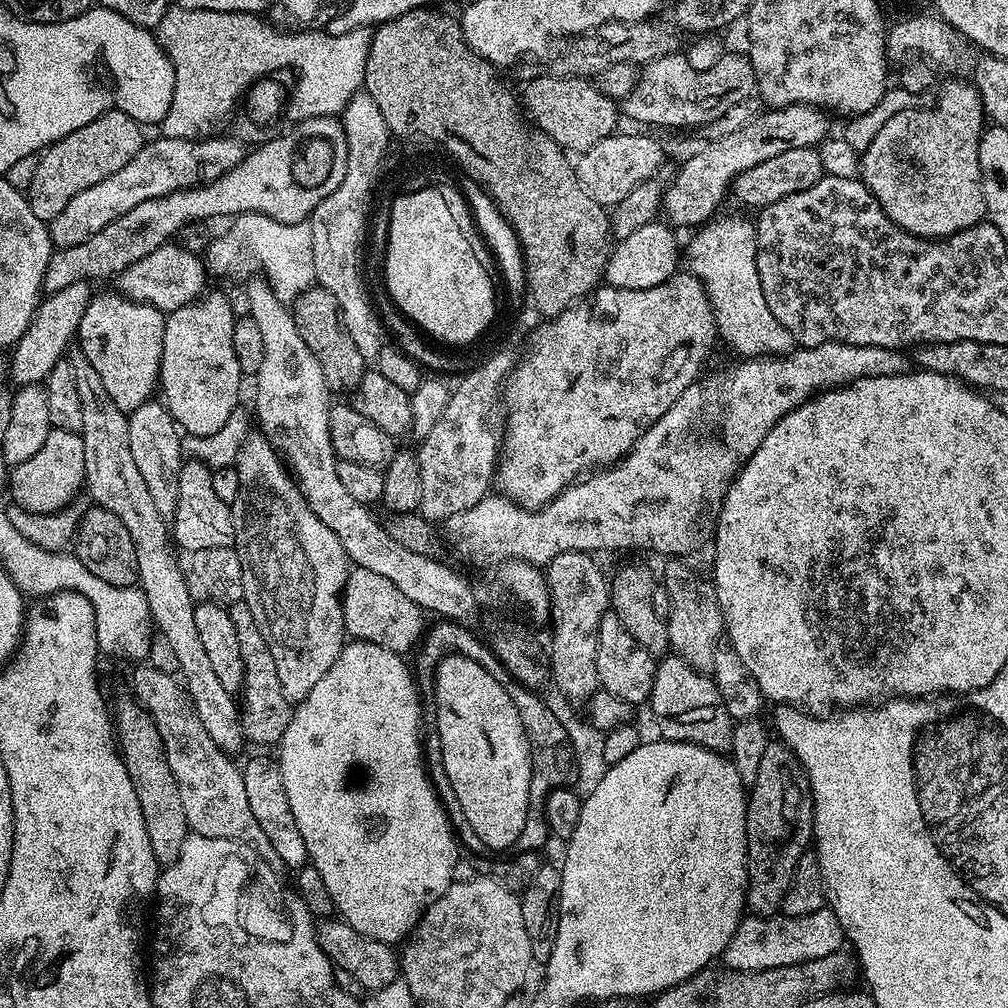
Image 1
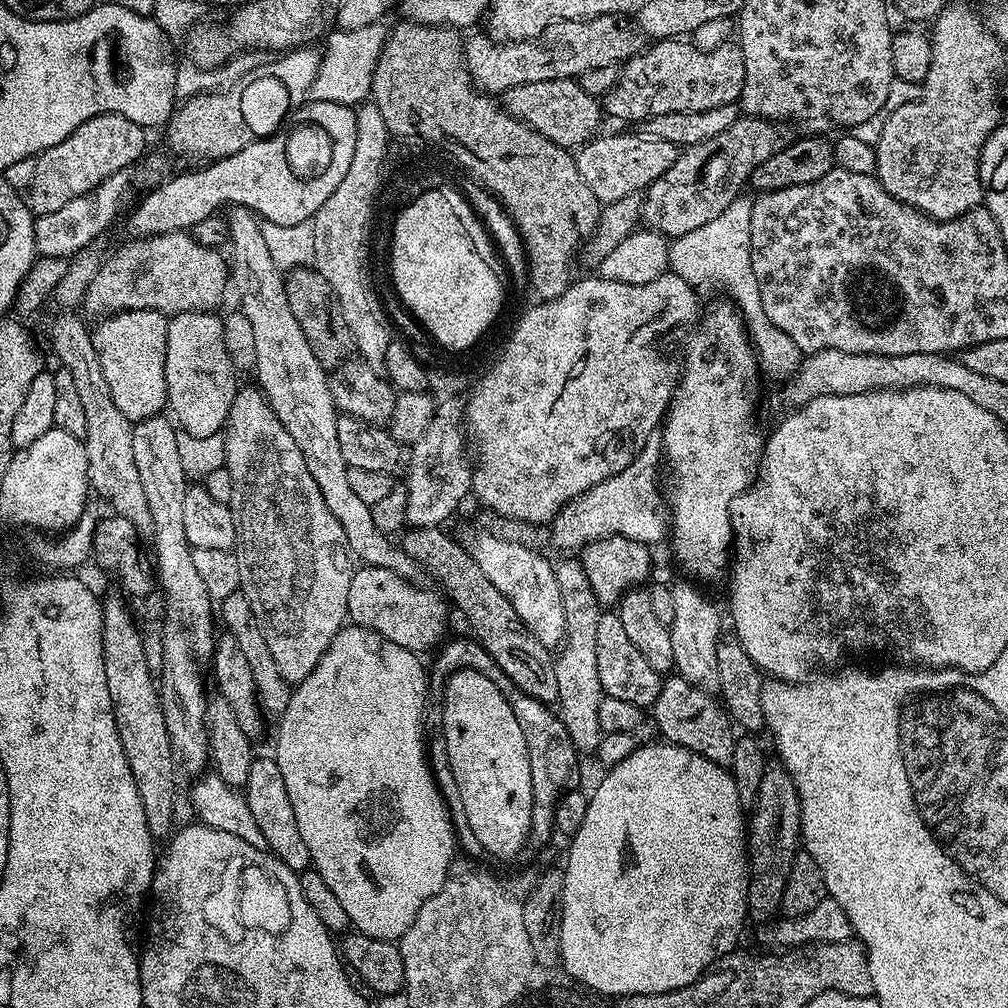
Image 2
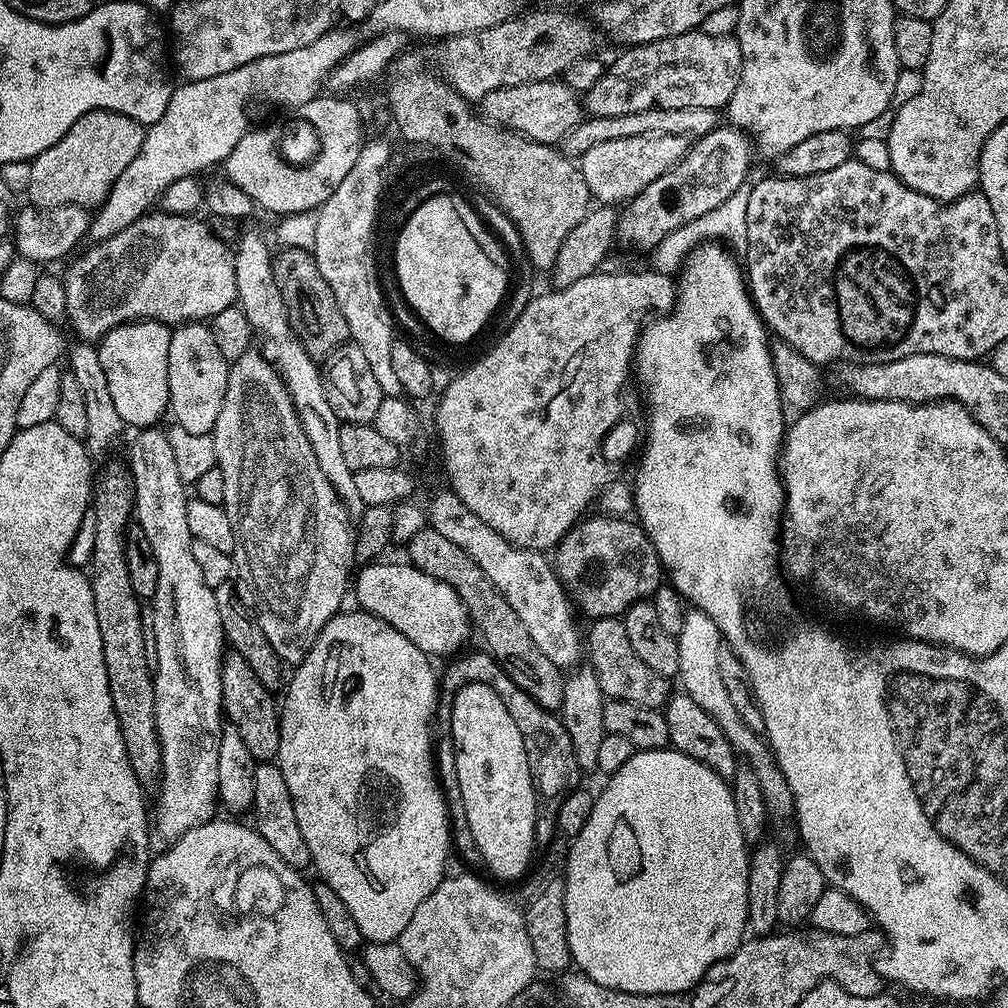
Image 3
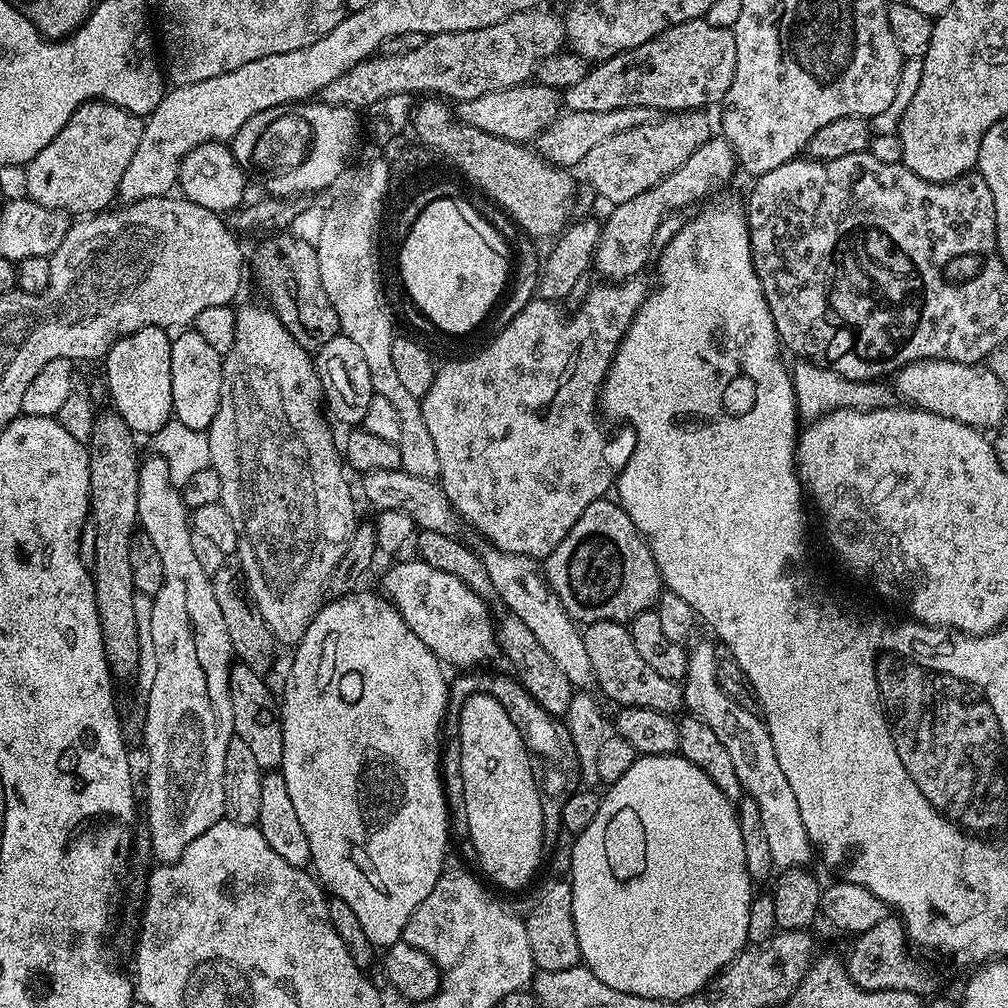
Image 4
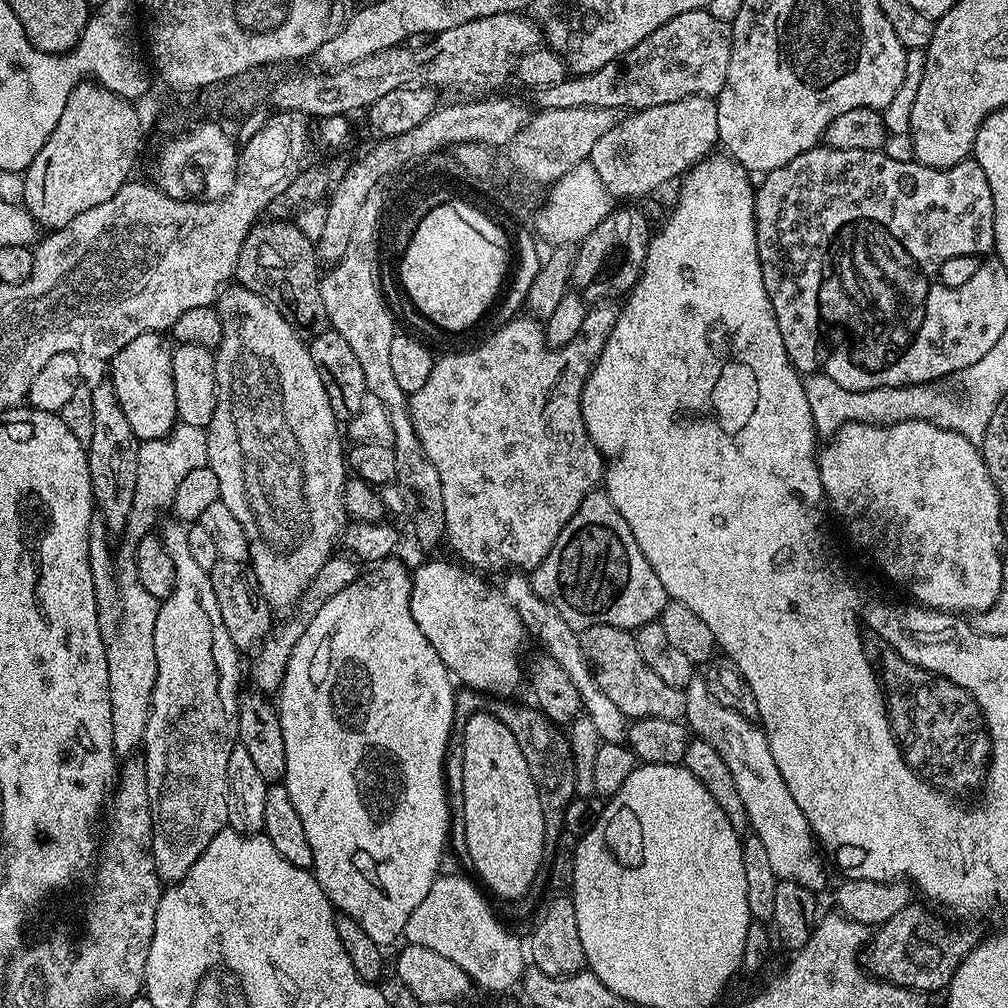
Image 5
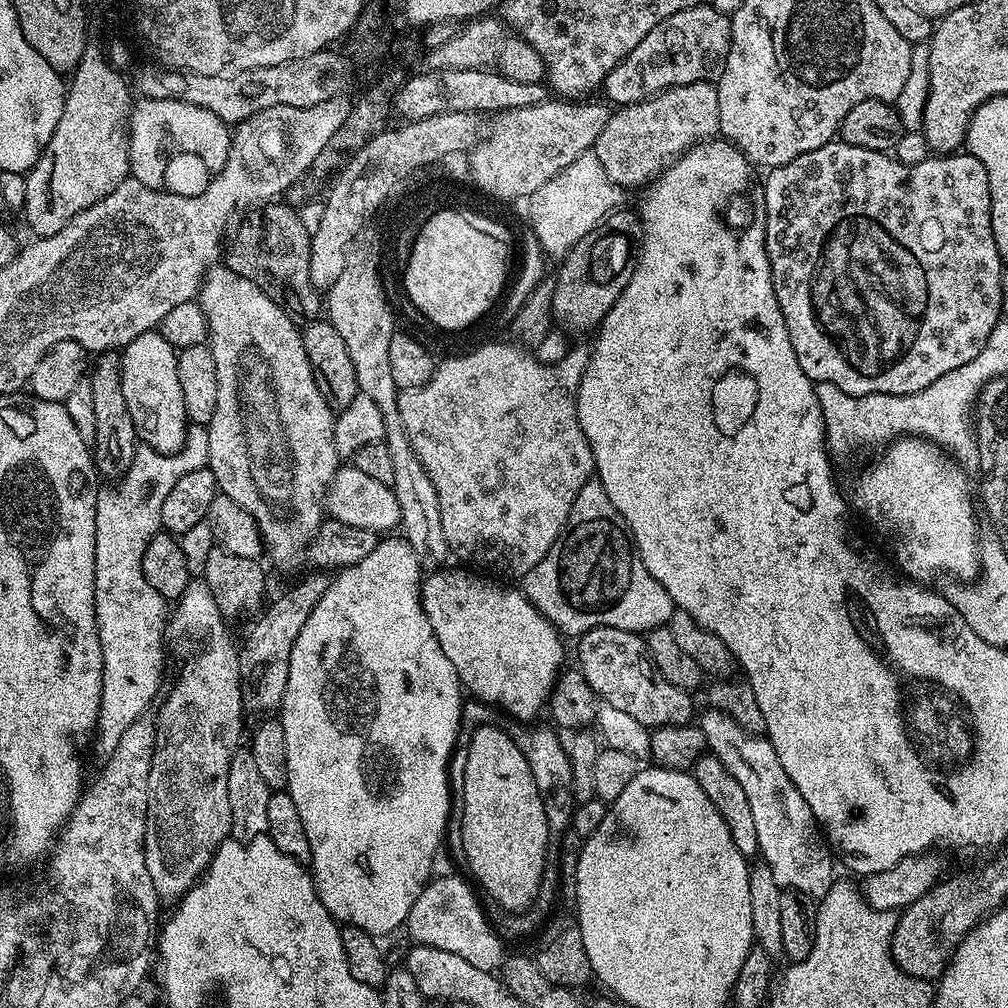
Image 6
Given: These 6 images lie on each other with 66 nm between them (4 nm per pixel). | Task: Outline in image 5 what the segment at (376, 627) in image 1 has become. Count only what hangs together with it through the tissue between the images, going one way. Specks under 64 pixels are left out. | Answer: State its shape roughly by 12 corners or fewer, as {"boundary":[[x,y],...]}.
{"boundary":[[456,564],[414,568],[414,622],[465,689],[511,697],[525,624]]}

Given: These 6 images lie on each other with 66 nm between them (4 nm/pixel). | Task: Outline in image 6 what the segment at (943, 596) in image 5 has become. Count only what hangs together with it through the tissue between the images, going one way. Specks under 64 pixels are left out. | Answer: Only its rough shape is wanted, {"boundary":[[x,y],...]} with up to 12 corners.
{"boundary":[[901,436],[853,504],[905,577],[980,570],[969,473]]}

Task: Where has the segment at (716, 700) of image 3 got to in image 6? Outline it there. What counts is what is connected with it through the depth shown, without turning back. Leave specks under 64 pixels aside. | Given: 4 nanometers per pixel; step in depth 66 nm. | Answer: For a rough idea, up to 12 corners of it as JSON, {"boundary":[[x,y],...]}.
{"boundary":[[709,707],[707,751],[782,890],[822,898],[834,853],[767,738]]}

